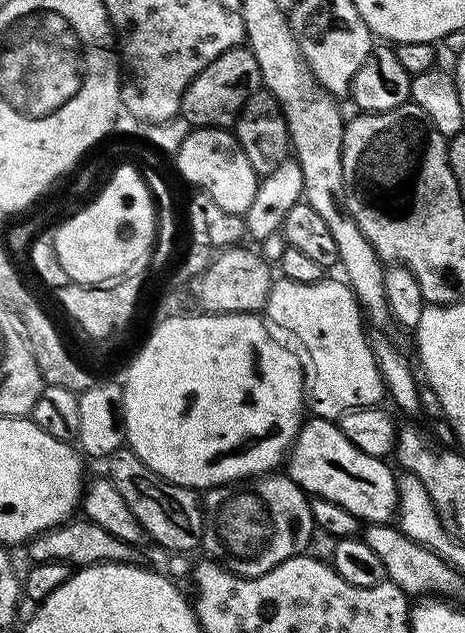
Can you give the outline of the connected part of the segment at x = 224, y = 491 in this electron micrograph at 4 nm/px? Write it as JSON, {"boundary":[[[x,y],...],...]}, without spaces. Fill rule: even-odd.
{"boundary":[[[264,474],[254,478],[248,478],[242,482],[233,484],[219,484],[215,488],[206,489],[202,493],[201,503],[203,505],[203,539],[201,548],[210,559],[216,563],[223,565],[228,571],[234,572],[238,576],[256,577],[264,576],[269,570],[273,570],[281,562],[285,562],[289,558],[306,553],[307,543],[311,537],[311,533],[315,531],[315,523],[311,517],[311,500],[307,493],[301,491],[297,486],[297,482],[293,482],[290,476],[286,474]]]}

